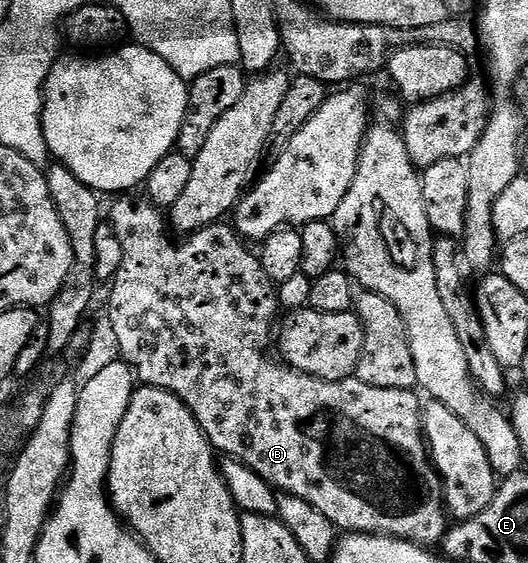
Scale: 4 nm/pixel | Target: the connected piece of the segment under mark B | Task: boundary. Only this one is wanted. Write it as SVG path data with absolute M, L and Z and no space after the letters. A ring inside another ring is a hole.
M123 195L112 201L115 202L112 203L111 209L109 205L109 224L121 243L123 254L121 267L110 286L112 289L111 298L107 301L107 317L111 320L111 333L115 336L116 347L119 348L118 356L134 371L136 378L144 386L164 389L177 395L177 399L181 399L181 403L189 407L193 419L197 419L201 431L209 439L216 454L245 463L245 467L257 471L257 475L261 475L261 479L268 481L272 489L279 493L292 493L297 495L297 499L305 499L305 503L313 503L313 507L317 507L317 511L321 511L325 519L333 522L336 530L379 533L382 537L396 537L424 547L438 546L447 534L449 514L445 504L443 480L439 478L438 471L431 463L431 455L427 452L427 440L423 438L420 394L409 389L369 387L369 383L361 383L356 376L346 377L343 381L318 381L315 377L290 369L274 356L271 358L267 352L270 349L272 352L277 322L281 317L281 306L276 300L277 285L262 269L260 258L247 250L248 242L235 232L234 224L207 225L204 229L198 229L175 242L176 238L169 232L164 214L150 201L138 201L135 195Z

